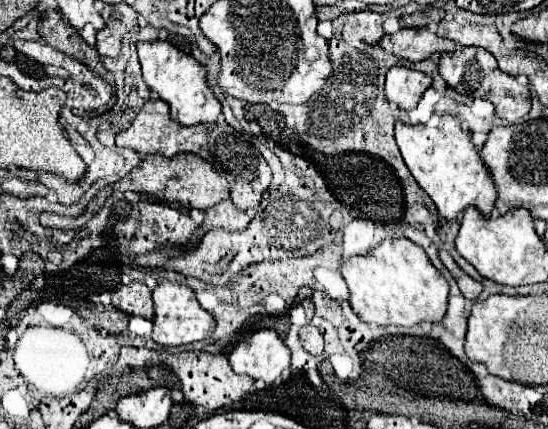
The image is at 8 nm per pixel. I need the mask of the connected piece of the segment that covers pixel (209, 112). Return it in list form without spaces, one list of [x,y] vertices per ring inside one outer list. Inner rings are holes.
[[[138,42],[138,56],[142,64],[142,76],[150,90],[170,106],[170,116],[182,126],[214,124],[220,116],[220,102],[206,84],[206,68],[200,66],[192,56],[180,52],[170,42]]]

